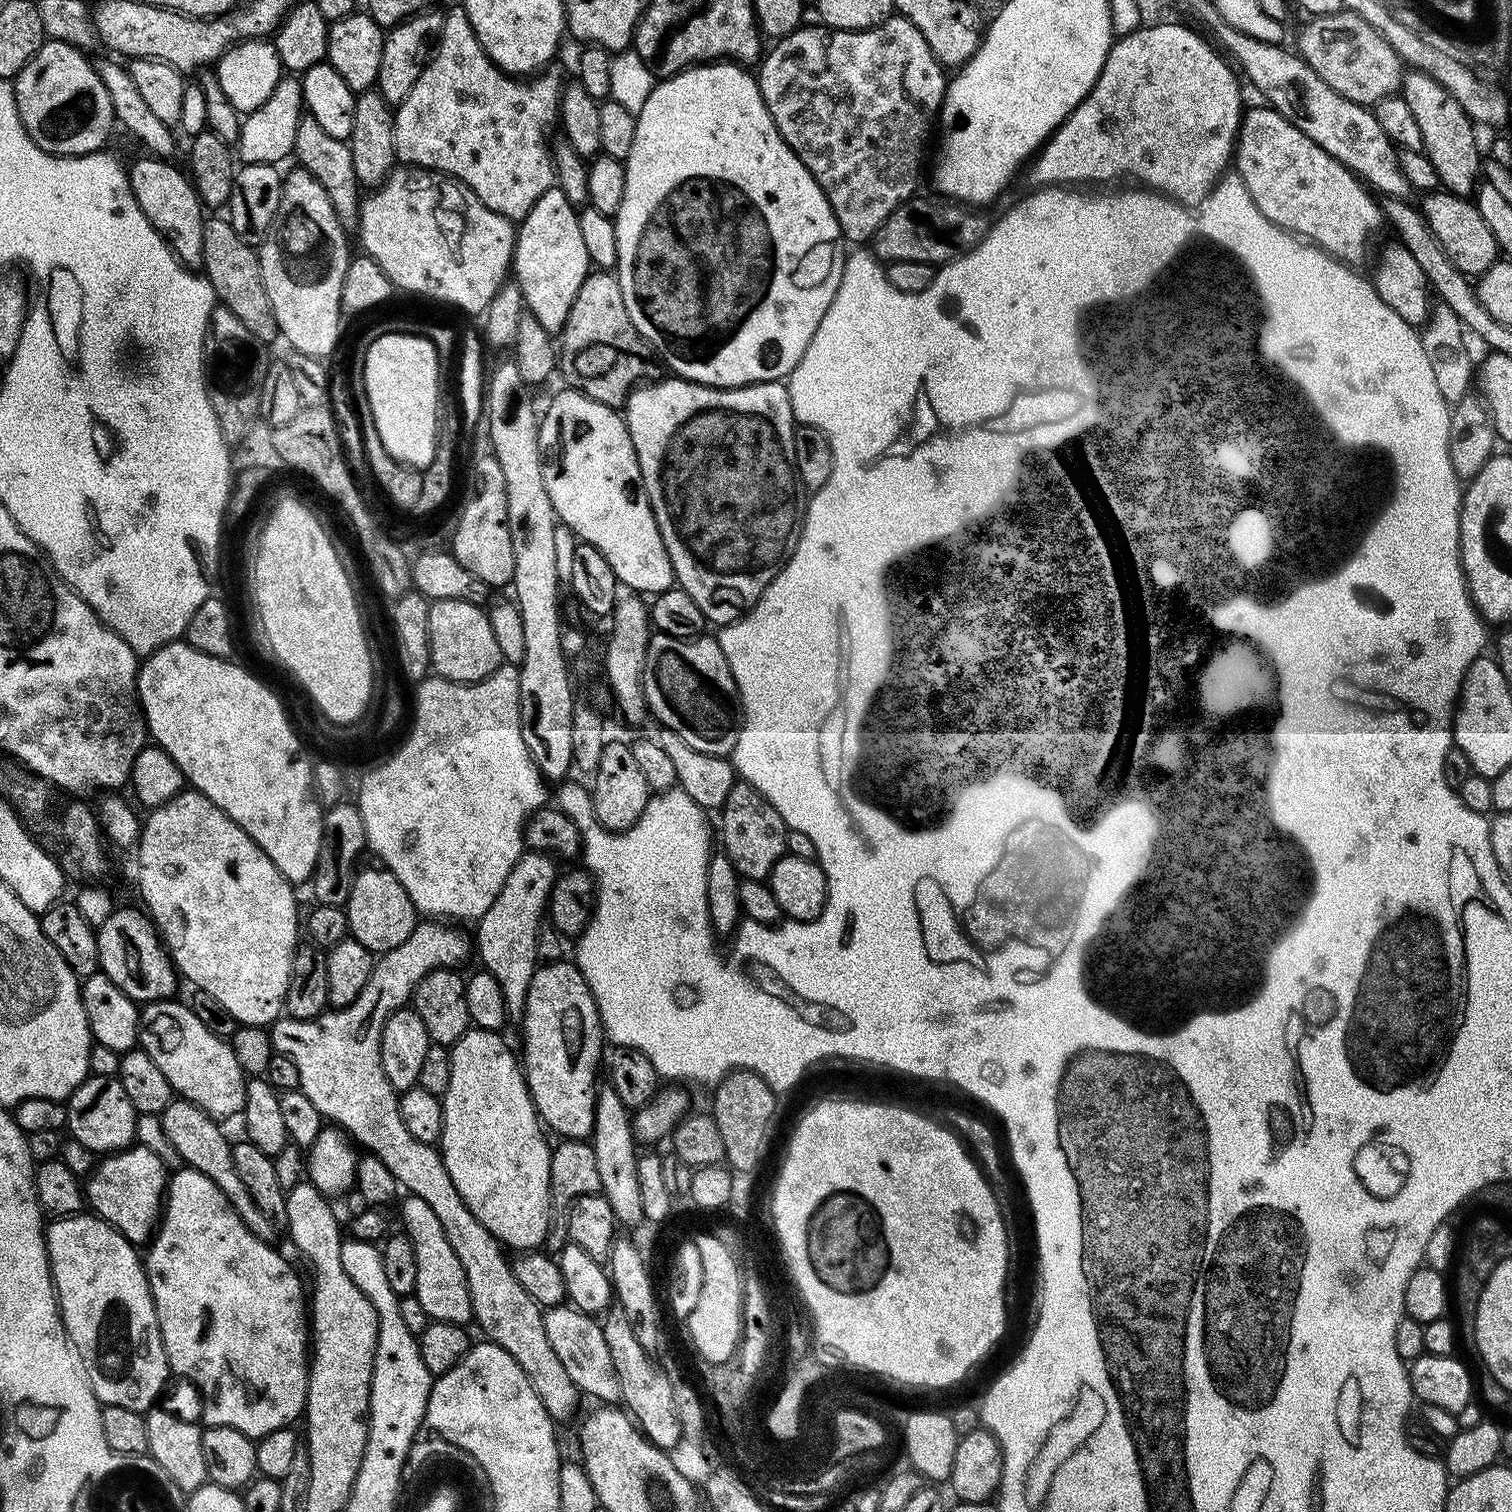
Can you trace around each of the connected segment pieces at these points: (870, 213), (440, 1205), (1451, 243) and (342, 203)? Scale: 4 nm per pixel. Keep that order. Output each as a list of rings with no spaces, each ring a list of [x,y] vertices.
[[[889,15],[887,20],[877,24],[876,27],[864,28],[860,31],[827,26],[815,27],[796,27],[788,36],[777,39],[769,52],[767,49],[766,55],[758,64],[760,93],[766,102],[766,110],[774,122],[778,134],[782,134],[786,146],[790,146],[790,150],[794,150],[794,154],[802,162],[802,166],[806,166],[806,170],[810,170],[814,182],[818,182],[818,186],[826,194],[826,198],[838,218],[841,237],[849,245],[864,246],[875,236],[882,226],[882,222],[886,218],[890,218],[890,214],[895,208],[899,208],[901,204],[907,204],[909,200],[913,199],[915,192],[912,191],[915,190],[916,179],[920,176],[920,159],[924,156],[924,143],[927,142],[931,132],[933,135],[940,108],[944,105],[944,89],[946,87],[944,73],[946,72],[941,63],[936,60],[930,46],[927,45],[926,38],[922,36],[917,26],[914,26],[914,23],[902,15]]]
[[[448,922],[417,923],[414,934],[410,934],[410,938],[402,942],[402,946],[383,953],[373,963],[370,978],[366,978],[366,986],[362,986],[362,994],[358,994],[358,998],[354,998],[350,1006],[325,1010],[312,1020],[281,1018],[275,1021],[270,1028],[272,1047],[275,1051],[286,1054],[292,1059],[294,1066],[298,1066],[299,1089],[306,1094],[306,1098],[310,1098],[310,1102],[314,1102],[314,1106],[318,1106],[325,1121],[338,1125],[361,1149],[380,1158],[405,1193],[422,1198],[422,1202],[426,1202],[430,1205],[430,1210],[434,1210],[438,1222],[442,1222],[442,1230],[446,1230],[446,1239],[450,1241],[450,1247],[453,1248],[454,1254],[458,1254],[458,1262],[462,1262],[462,1270],[466,1270],[466,1286],[470,1290],[474,1324],[492,1339],[489,1341],[495,1347],[510,1354],[510,1358],[514,1358],[514,1362],[522,1366],[526,1378],[530,1378],[530,1386],[534,1386],[548,1415],[553,1421],[560,1422],[579,1406],[582,1393],[570,1378],[570,1374],[566,1374],[566,1366],[562,1366],[558,1354],[554,1354],[550,1338],[546,1338],[545,1309],[541,1308],[538,1302],[534,1302],[534,1298],[530,1298],[530,1294],[522,1290],[518,1278],[514,1278],[509,1257],[507,1255],[504,1257],[505,1245],[496,1240],[494,1234],[490,1234],[490,1230],[486,1230],[486,1226],[482,1226],[482,1222],[474,1218],[470,1206],[462,1202],[462,1194],[458,1194],[454,1182],[450,1182],[450,1174],[439,1151],[433,1145],[418,1142],[418,1138],[413,1138],[410,1130],[406,1130],[400,1113],[399,1095],[396,1089],[390,1086],[386,1070],[382,1070],[380,1043],[382,1030],[389,1018],[411,1001],[418,982],[422,982],[426,974],[439,968],[455,969],[460,966],[456,964],[462,963],[467,958],[468,952],[470,956],[473,951],[474,944],[469,933],[467,936],[456,928],[459,927]]]
[[[1447,190],[1429,192],[1419,201],[1418,207],[1421,214],[1426,218],[1430,230],[1438,238],[1444,252],[1465,276],[1479,278],[1483,276],[1490,266],[1496,263],[1501,255],[1501,250],[1494,230],[1486,226],[1486,218],[1478,210],[1478,206],[1471,199],[1463,196],[1455,196]]]
[[[303,115],[298,122],[298,134],[294,134],[292,156],[295,163],[314,178],[326,190],[326,198],[330,198],[330,206],[334,206],[334,214],[338,214],[338,222],[345,230],[357,227],[360,219],[360,202],[362,186],[354,174],[354,158],[350,158],[350,150],[346,140],[334,138],[327,130],[322,130],[318,122],[310,115]]]

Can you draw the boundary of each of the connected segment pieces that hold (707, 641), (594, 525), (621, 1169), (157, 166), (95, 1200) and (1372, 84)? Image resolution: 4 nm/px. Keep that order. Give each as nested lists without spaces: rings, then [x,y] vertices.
[[[653,631],[648,637],[648,662],[644,697],[648,711],[657,716],[682,742],[711,756],[731,757],[740,733],[742,705],[734,674],[715,635],[701,634],[691,640]]]
[[[563,390],[548,404],[548,409],[543,409],[540,422],[540,457],[542,458],[542,478],[546,482],[546,490],[550,494],[550,502],[556,511],[557,521],[563,527],[569,528],[577,541],[594,546],[610,562],[617,581],[623,587],[632,589],[637,594],[655,594],[664,592],[673,587],[674,577],[670,566],[670,554],[666,554],[666,546],[662,542],[662,534],[658,530],[658,522],[652,513],[650,502],[646,498],[644,489],[640,483],[640,467],[638,466],[638,454],[634,454],[634,442],[630,442],[628,425],[621,413],[614,408],[607,408],[602,402],[594,402],[589,396],[583,396],[575,390]]]
[[[609,1084],[599,1087],[595,1104],[595,1122],[592,1127],[590,1143],[597,1159],[598,1174],[601,1176],[601,1193],[610,1203],[616,1220],[624,1227],[642,1224],[642,1196],[639,1193],[638,1142],[634,1137],[631,1111]]]
[[[144,154],[141,160],[136,160],[127,169],[128,185],[132,187],[134,198],[146,214],[146,218],[154,226],[154,230],[167,242],[168,247],[176,255],[177,260],[189,270],[196,270],[204,263],[202,258],[202,230],[206,219],[205,209],[200,203],[200,195],[191,179],[184,176],[168,164],[167,159]]]
[[[139,1146],[105,1155],[101,1160],[86,1180],[87,1207],[111,1228],[117,1228],[132,1245],[147,1245],[158,1227],[166,1199],[170,1176],[164,1163],[154,1150]]]
[[[1341,10],[1309,21],[1298,36],[1298,54],[1336,93],[1355,104],[1372,106],[1399,91],[1403,61],[1365,19]]]

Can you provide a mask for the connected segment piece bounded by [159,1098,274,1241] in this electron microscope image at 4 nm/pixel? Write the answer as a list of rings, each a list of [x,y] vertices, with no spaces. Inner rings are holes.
[[[173,1098],[170,1106],[161,1112],[160,1121],[174,1146],[178,1150],[181,1161],[189,1168],[195,1168],[197,1172],[206,1174],[222,1190],[222,1194],[230,1202],[232,1209],[246,1222],[246,1226],[259,1240],[271,1241],[273,1239],[274,1225],[268,1221],[266,1214],[258,1210],[258,1202],[250,1194],[246,1182],[242,1182],[242,1174],[238,1174],[238,1166],[234,1166],[232,1157],[233,1145],[228,1144],[224,1132],[219,1123],[213,1117],[208,1116],[194,1102]]]

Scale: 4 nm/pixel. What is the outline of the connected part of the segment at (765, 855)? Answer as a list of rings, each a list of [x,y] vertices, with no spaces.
[[[737,782],[730,790],[724,807],[719,809],[718,816],[720,816],[720,832],[718,828],[719,843],[720,840],[724,843],[722,851],[733,863],[739,875],[745,880],[767,881],[769,874],[774,870],[774,866],[788,851],[788,833],[790,829],[784,823],[782,814],[778,814],[778,810],[774,810],[772,803],[757,788],[750,786],[747,782]]]

